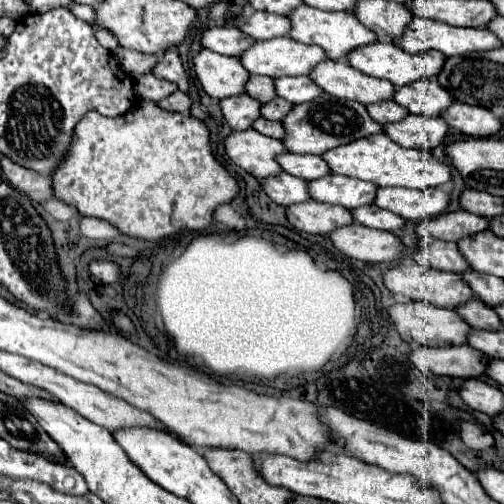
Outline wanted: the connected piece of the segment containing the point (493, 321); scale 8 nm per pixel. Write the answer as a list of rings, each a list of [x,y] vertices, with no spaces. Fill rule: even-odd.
[[[473,298],[473,302],[469,302],[469,306],[461,306],[461,310],[457,310],[457,312],[461,312],[465,322],[469,322],[469,326],[473,326],[473,328],[503,330],[501,318],[497,316],[497,312],[491,306],[485,306],[479,298]]]

